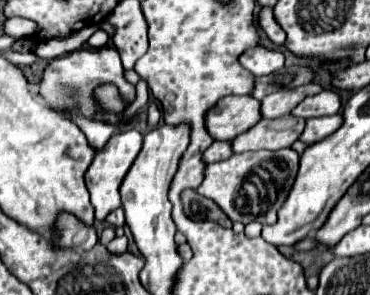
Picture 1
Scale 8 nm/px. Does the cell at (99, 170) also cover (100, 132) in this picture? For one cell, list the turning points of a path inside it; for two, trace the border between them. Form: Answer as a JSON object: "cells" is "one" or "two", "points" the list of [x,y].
{"cells":"two","points":[[95,152],[100,152],[106,146],[106,143],[112,138],[112,135],[115,135],[115,132],[118,131]]}

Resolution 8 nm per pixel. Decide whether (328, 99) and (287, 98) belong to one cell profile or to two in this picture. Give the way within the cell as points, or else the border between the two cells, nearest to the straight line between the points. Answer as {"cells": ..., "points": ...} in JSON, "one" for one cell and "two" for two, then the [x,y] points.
{"cells":"two","points":[[291,114],[304,99],[317,95],[324,89]]}

